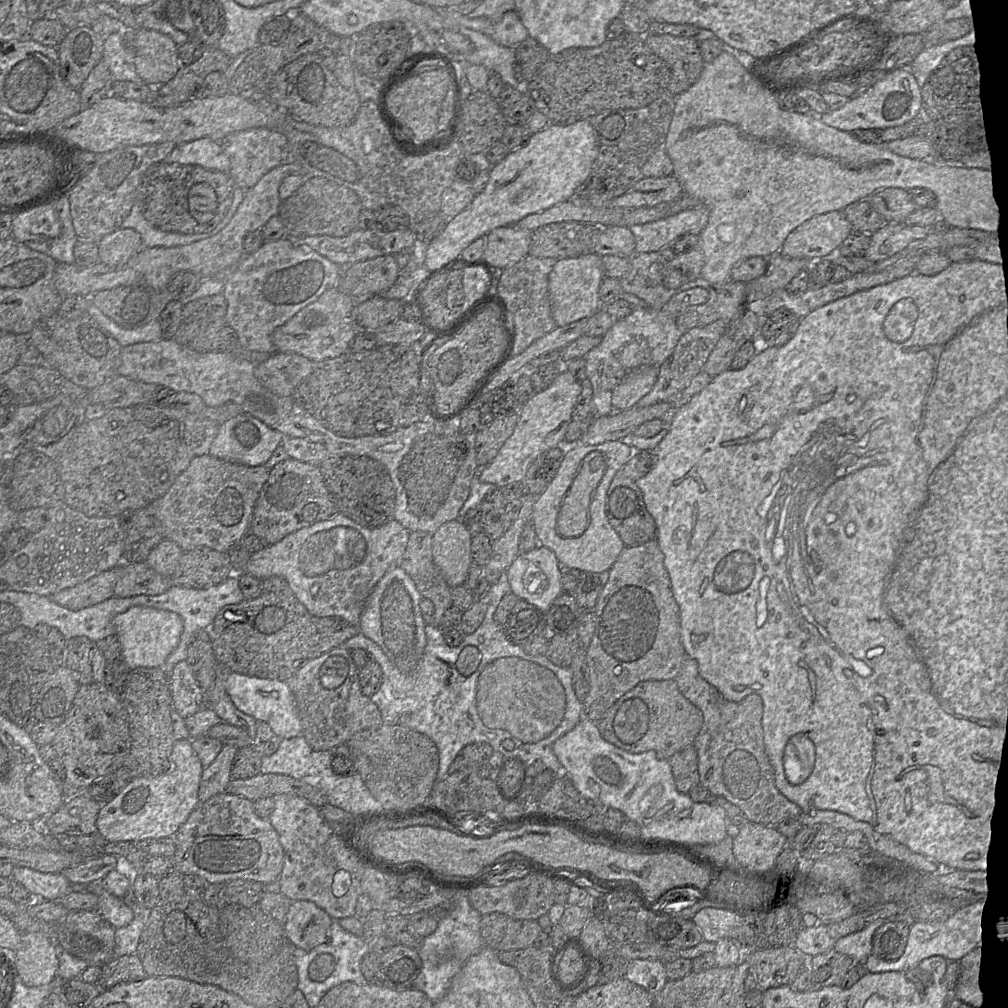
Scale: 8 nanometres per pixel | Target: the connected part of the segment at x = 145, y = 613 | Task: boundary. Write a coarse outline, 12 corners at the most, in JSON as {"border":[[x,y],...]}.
{"border":[[145,606],[113,625],[130,669],[163,667],[179,644],[178,614]]}

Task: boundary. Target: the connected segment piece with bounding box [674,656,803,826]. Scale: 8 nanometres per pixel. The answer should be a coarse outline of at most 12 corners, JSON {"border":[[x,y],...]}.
{"border":[[684,658],[674,680],[703,713],[699,783],[745,820],[777,826],[783,795],[761,696],[725,699]]}

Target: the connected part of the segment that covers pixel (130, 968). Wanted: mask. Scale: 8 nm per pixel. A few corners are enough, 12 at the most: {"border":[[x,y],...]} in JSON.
{"border":[[136,954],[102,966],[97,985],[107,990],[146,978]]}

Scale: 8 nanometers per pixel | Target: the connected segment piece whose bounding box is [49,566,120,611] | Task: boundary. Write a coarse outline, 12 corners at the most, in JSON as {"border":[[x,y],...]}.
{"border":[[120,566],[49,598],[72,611],[112,596]]}

